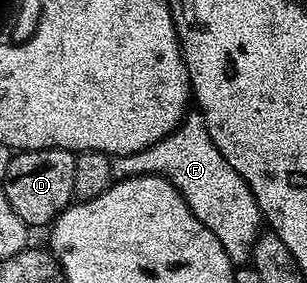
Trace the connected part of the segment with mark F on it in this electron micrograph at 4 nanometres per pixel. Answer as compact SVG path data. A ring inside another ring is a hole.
M186 111L181 125L159 142L139 150L135 154L114 156L111 160L113 175L117 178L127 176L162 176L191 206L191 214L219 238L227 258L234 265L245 266L253 255L253 243L263 231L261 211L243 178L235 174L231 162L219 154L219 146L211 142L211 134L205 125L200 111ZM249 220L249 228L245 223Z

